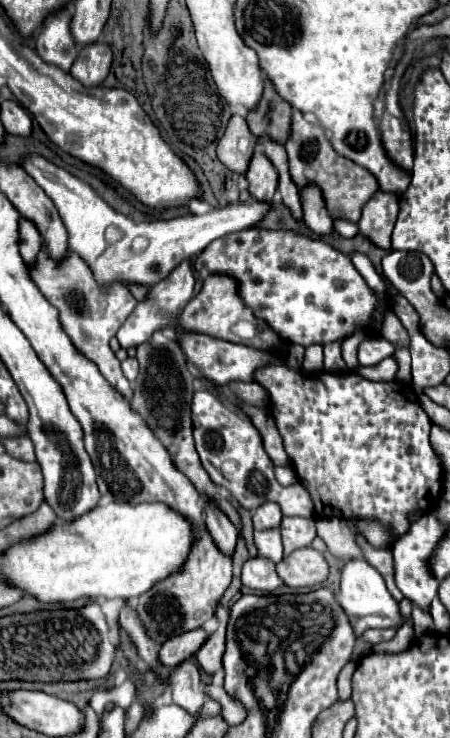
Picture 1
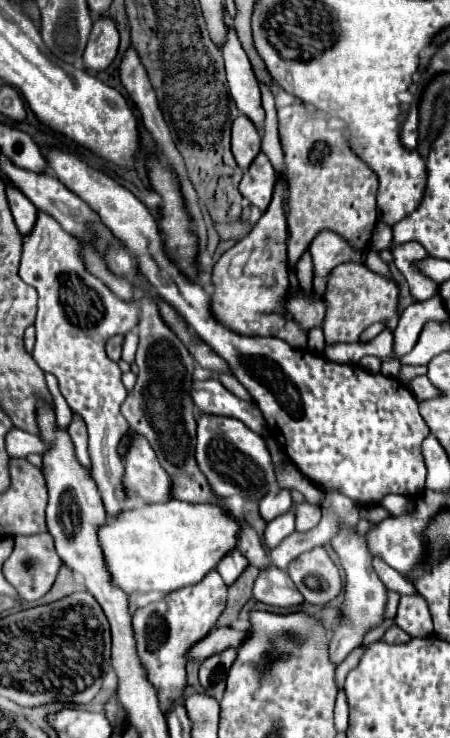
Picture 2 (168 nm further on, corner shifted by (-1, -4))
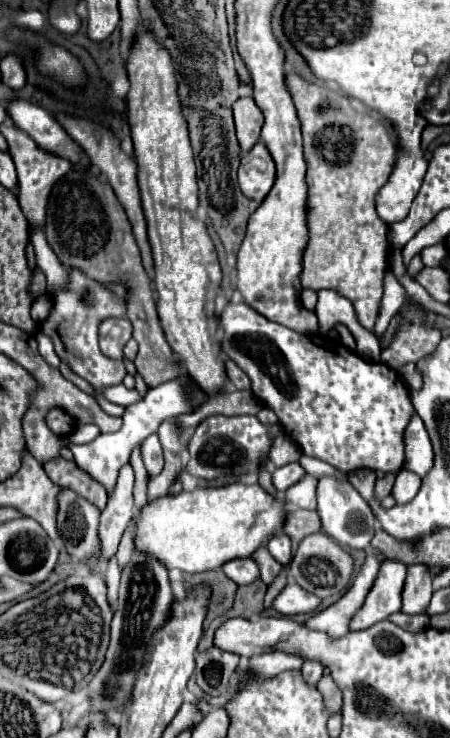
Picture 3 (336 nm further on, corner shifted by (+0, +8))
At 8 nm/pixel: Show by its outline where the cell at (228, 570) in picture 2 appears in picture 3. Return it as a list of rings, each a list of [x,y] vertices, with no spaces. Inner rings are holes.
[[[244,558],[244,560],[230,560],[226,566],[222,566],[222,570],[226,572],[228,578],[232,578],[238,586],[248,586],[254,580],[260,578],[260,570],[258,564],[252,558]]]

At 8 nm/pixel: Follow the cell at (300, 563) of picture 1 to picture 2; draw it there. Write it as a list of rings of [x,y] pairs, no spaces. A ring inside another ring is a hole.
[[[313,548],[289,564],[289,576],[297,590],[311,604],[325,604],[341,590],[337,566],[331,562],[325,548]]]

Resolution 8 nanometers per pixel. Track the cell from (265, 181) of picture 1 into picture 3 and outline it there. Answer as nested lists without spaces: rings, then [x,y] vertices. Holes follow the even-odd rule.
[[[258,142],[248,154],[242,156],[238,168],[238,184],[242,194],[248,198],[262,202],[270,192],[276,178],[276,168],[270,152],[262,142]]]

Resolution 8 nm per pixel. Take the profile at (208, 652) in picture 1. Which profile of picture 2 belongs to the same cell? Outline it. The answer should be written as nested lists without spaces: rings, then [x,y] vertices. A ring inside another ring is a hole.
[[[225,648],[223,652],[207,658],[199,666],[199,682],[207,694],[219,696],[225,690],[227,672],[237,656],[237,648]]]

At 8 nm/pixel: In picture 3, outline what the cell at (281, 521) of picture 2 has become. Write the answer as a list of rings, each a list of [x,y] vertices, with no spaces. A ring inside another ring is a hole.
[[[306,474],[298,484],[294,484],[286,494],[286,502],[290,508],[306,508],[306,510],[316,510],[316,484],[318,478],[312,474]]]

